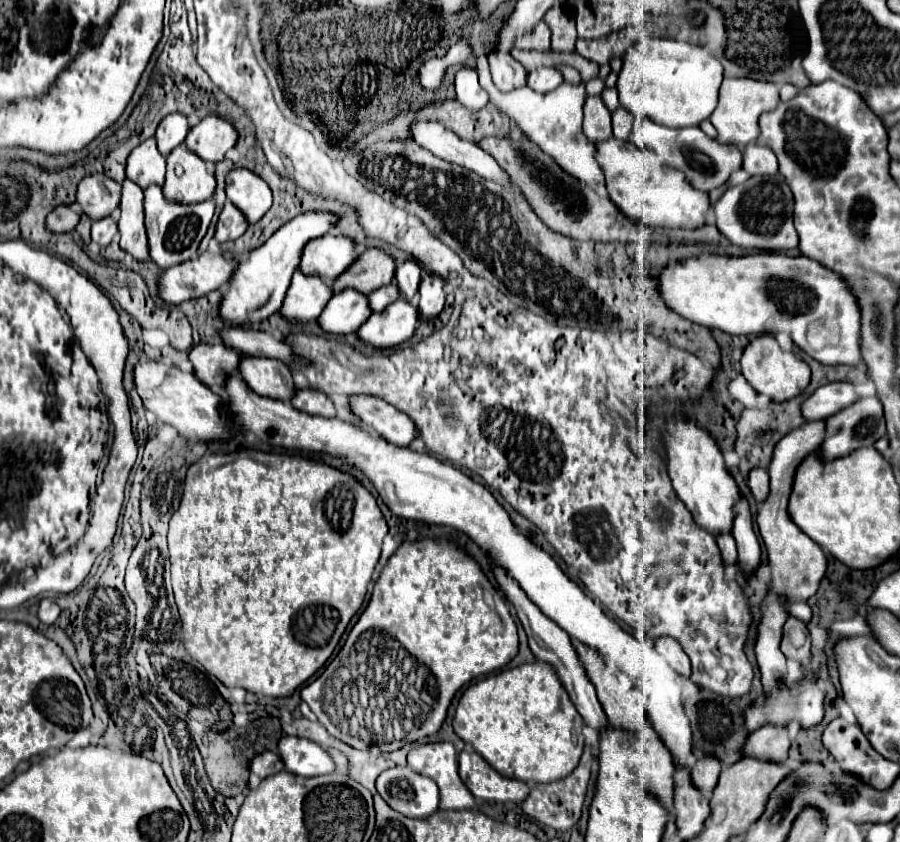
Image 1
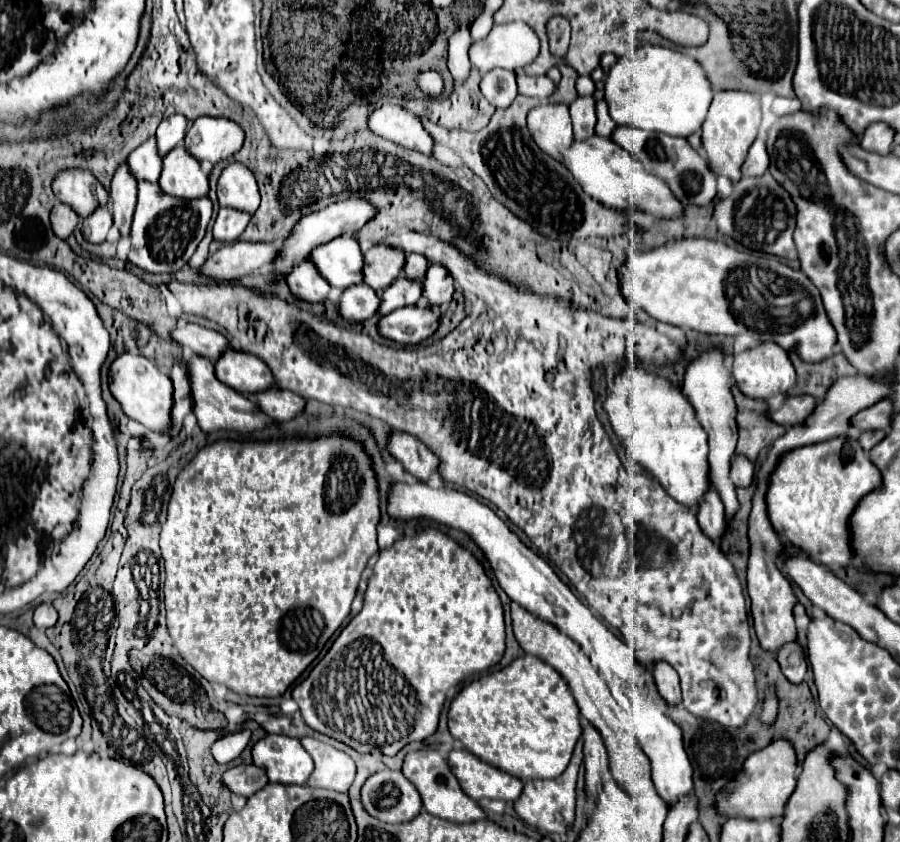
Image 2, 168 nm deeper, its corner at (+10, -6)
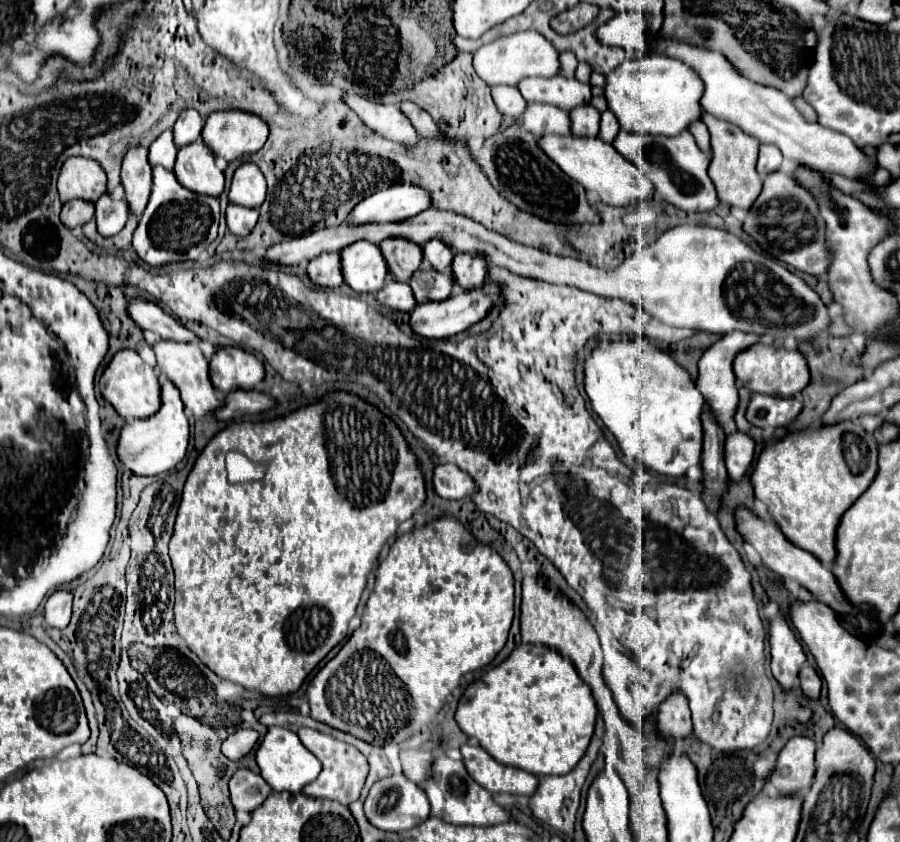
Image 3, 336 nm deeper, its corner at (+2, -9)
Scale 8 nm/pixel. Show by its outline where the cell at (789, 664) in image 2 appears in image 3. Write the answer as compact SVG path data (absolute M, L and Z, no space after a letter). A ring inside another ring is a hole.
M803 667L803 669L801 669L801 675L799 675L799 681L801 681L803 693L805 693L809 699L819 699L819 695L821 695L821 679L819 679L819 675L815 673L813 667Z

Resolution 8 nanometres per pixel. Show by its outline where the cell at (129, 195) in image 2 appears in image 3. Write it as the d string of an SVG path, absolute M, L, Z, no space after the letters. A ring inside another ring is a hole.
M131 147L121 165L121 183L125 187L125 199L129 201L131 213L137 217L143 213L149 195L151 195L151 185L153 185L153 175L151 175L151 165L147 159L149 149L147 147Z

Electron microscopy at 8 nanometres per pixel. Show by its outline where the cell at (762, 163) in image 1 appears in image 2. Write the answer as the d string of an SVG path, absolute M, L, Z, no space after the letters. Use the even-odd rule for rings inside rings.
M759 136L753 146L749 148L749 154L741 166L741 174L743 176L761 176L767 172L769 166L769 156L765 150L765 138Z

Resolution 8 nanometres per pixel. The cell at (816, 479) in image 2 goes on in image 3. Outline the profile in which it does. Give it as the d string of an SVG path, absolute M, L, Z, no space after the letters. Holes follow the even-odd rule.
M849 421L847 427L843 423L819 425L787 433L781 441L763 447L755 469L751 471L755 497L767 505L769 515L783 535L793 545L815 555L827 569L833 567L837 555L835 531L841 515L867 491L877 473L877 461L871 461L867 469L859 473L861 457L869 457L869 433L857 421Z

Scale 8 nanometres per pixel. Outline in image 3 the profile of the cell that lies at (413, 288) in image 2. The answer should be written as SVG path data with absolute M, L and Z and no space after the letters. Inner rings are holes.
M423 263L411 283L413 287L413 293L415 293L415 299L417 303L425 303L425 301L443 301L451 295L451 289L455 287L455 281L453 281L453 273L439 273L435 271L429 263Z

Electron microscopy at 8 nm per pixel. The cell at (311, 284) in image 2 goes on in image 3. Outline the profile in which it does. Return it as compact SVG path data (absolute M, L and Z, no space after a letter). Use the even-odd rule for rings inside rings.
M321 253L309 261L307 273L311 281L319 287L339 287L341 277L341 253Z

